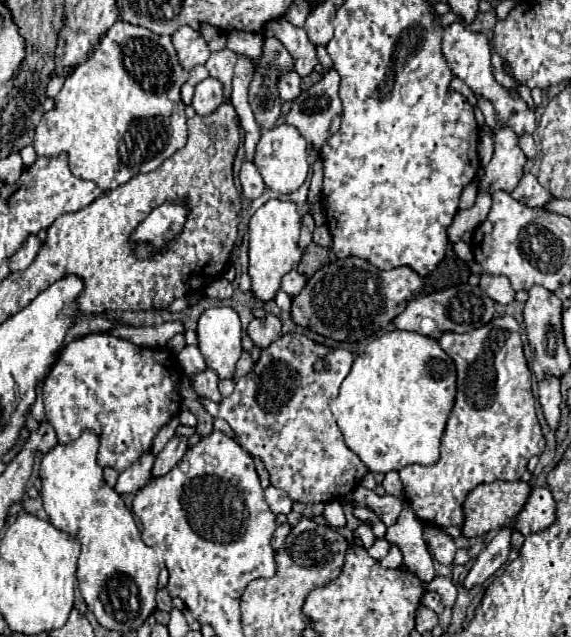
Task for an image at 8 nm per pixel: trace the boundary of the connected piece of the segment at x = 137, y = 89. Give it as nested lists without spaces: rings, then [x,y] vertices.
[[[117,21],[103,37],[95,55],[67,77],[55,97],[55,107],[41,117],[35,129],[33,147],[41,157],[67,153],[69,167],[79,179],[93,181],[99,189],[115,189],[139,173],[155,171],[187,143],[185,105],[179,95],[187,79],[189,71],[181,67],[169,35],[155,35],[149,29]]]

